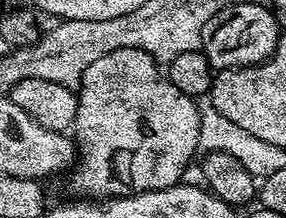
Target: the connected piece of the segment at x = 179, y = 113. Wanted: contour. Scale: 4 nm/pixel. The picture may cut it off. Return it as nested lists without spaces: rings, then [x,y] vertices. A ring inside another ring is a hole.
[[[121,47],[93,59],[85,67],[77,96],[79,106],[73,126],[77,160],[69,173],[75,195],[83,199],[132,197],[135,193],[168,189],[184,180],[183,172],[199,149],[199,106],[196,98],[173,87],[154,57],[140,49]]]

